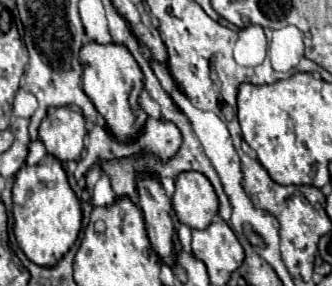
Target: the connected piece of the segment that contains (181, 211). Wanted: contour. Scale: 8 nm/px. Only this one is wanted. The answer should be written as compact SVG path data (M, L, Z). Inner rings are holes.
M188 171L176 177L172 207L180 223L192 229L206 229L218 213L218 197L202 173Z

